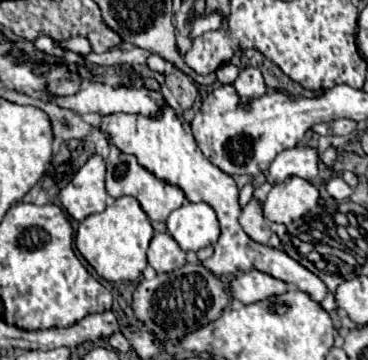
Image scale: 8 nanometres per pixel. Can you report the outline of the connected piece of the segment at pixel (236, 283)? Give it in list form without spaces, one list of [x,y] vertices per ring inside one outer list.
[[[251,270],[245,272],[241,276],[237,276],[231,284],[231,292],[233,298],[241,300],[243,304],[253,304],[259,300],[265,300],[269,296],[277,296],[289,290],[289,284],[283,280],[277,280],[269,274],[263,274],[259,270]]]

